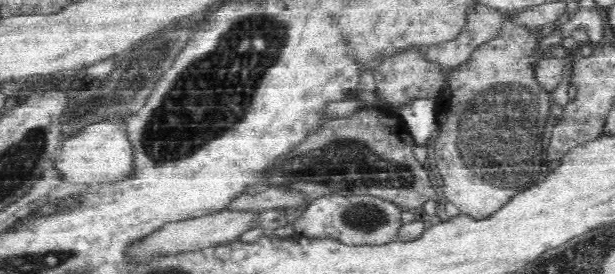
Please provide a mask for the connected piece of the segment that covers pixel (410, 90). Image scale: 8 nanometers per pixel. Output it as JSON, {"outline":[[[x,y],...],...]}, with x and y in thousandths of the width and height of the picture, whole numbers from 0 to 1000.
{"outline":[[[681,179],[649,186],[649,197],[636,201],[636,212],[616,237],[615,255],[607,259],[607,274],[615,339],[613,372],[634,372],[634,383],[659,383],[659,372],[672,361],[706,365],[725,318],[730,281],[717,234],[691,215]]]}

